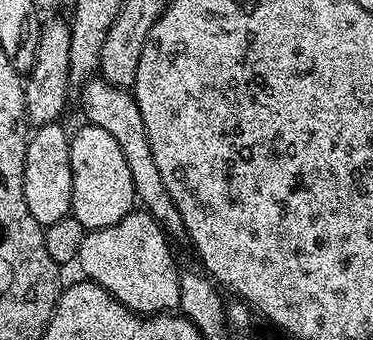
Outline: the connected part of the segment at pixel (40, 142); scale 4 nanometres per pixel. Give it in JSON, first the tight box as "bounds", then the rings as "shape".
{"bounds":[24,122,72,228],"shape":[[[61,122],[49,123],[37,128],[30,136],[24,165],[24,201],[28,201],[28,213],[36,217],[43,228],[71,214],[72,165],[70,164],[70,135]]]}

